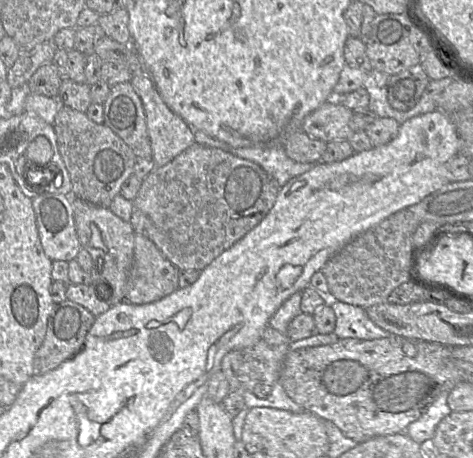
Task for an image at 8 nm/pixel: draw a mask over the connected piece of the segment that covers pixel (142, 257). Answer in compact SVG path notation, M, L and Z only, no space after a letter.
M136 234L133 262L126 285L125 301L135 305L158 301L179 288L178 275L179 270L162 255L152 241L143 235Z

